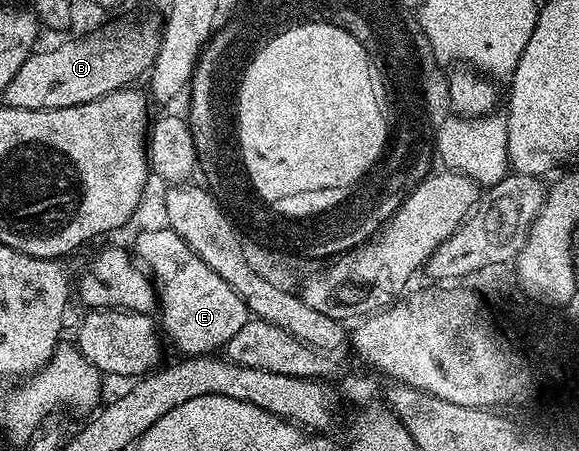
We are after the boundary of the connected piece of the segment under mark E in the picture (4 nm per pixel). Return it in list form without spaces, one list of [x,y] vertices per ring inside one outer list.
[[[161,225],[142,232],[136,239],[134,255],[154,280],[160,311],[159,330],[178,350],[188,351],[184,353],[192,357],[219,352],[242,325],[250,322],[250,312],[242,297],[238,297],[238,293],[230,289],[230,285],[226,285],[226,281],[222,281],[222,277],[218,277],[218,273],[214,273],[171,227]]]

